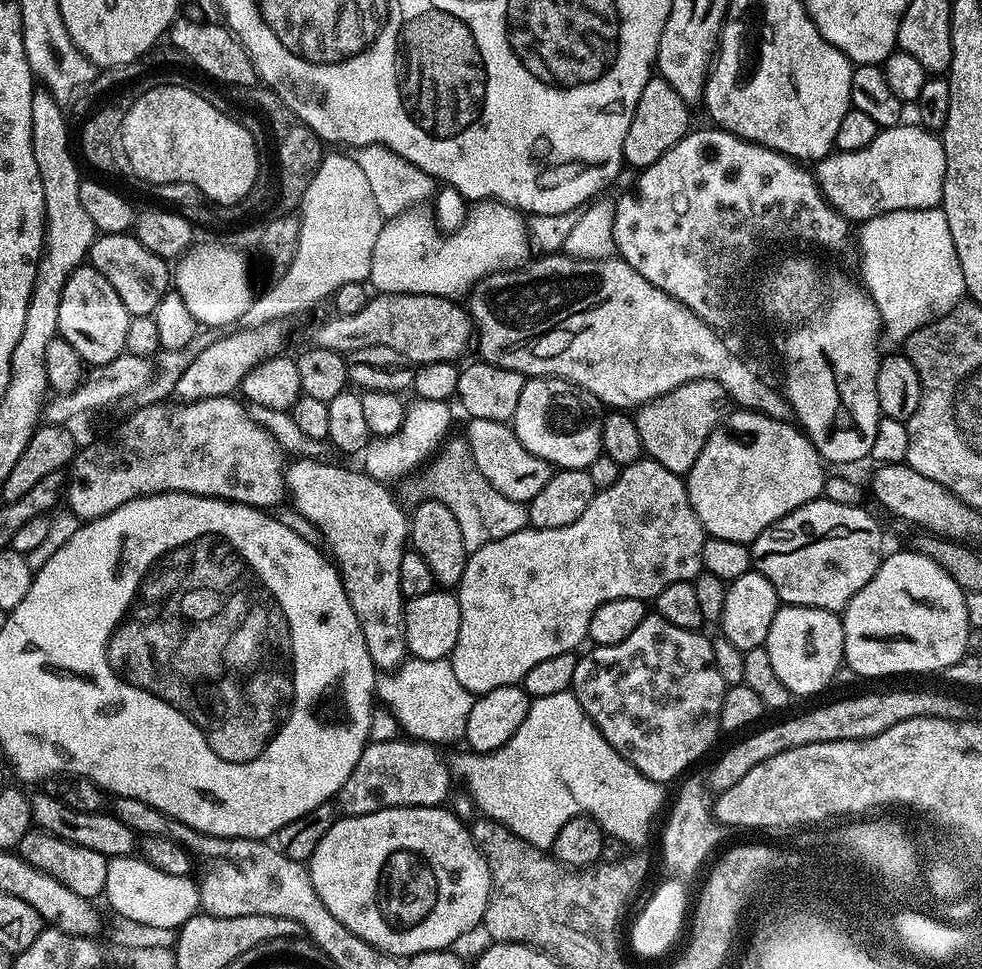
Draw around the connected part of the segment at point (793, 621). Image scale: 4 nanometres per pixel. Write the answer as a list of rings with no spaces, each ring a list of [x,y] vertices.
[[[797,604],[781,606],[774,614],[774,622],[770,622],[766,647],[770,654],[770,666],[774,666],[774,674],[782,678],[782,686],[786,686],[793,697],[816,696],[835,678],[836,671],[844,664],[844,621],[837,613],[821,608],[803,608]]]

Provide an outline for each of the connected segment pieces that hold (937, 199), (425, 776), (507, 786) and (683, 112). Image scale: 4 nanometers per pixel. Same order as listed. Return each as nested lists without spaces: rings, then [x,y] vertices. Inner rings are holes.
[[[901,122],[894,128],[877,131],[870,146],[853,152],[833,151],[815,165],[814,175],[821,192],[827,197],[828,203],[844,215],[845,220],[863,222],[894,210],[935,208],[943,201],[946,174],[944,141],[935,131],[913,124]]]
[[[397,738],[369,743],[358,766],[346,778],[338,793],[344,816],[374,814],[387,808],[435,808],[449,799],[448,768],[430,743],[411,738]]]
[[[571,691],[550,694],[550,698],[535,698],[528,705],[528,713],[518,730],[498,750],[483,754],[467,754],[457,762],[456,768],[464,779],[463,787],[472,797],[475,807],[487,819],[497,820],[518,839],[531,848],[551,849],[554,838],[574,815],[574,788],[578,788],[578,770],[588,770],[590,760],[610,758],[610,745],[596,728],[596,723],[582,710],[578,698]]]
[[[653,78],[642,86],[642,94],[634,106],[634,116],[630,118],[630,128],[626,130],[623,163],[635,170],[649,168],[670,146],[679,142],[690,131],[688,124],[689,101],[683,100],[666,81]]]

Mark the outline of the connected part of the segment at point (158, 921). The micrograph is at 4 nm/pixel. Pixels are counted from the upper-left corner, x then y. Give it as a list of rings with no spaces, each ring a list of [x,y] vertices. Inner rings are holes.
[[[135,855],[109,859],[103,895],[108,896],[108,904],[113,908],[111,911],[117,916],[134,918],[134,922],[142,922],[146,926],[175,930],[190,917],[197,915],[200,908],[200,889],[195,879],[166,874]]]

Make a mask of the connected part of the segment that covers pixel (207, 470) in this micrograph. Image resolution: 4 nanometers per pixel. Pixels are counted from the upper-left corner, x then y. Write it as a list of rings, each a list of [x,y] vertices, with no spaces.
[[[219,396],[193,404],[148,404],[138,409],[105,440],[96,440],[85,448],[83,445],[73,456],[66,472],[67,511],[87,522],[118,510],[134,498],[163,492],[214,496],[272,510],[286,496],[286,456],[272,435],[260,428],[237,400]]]

